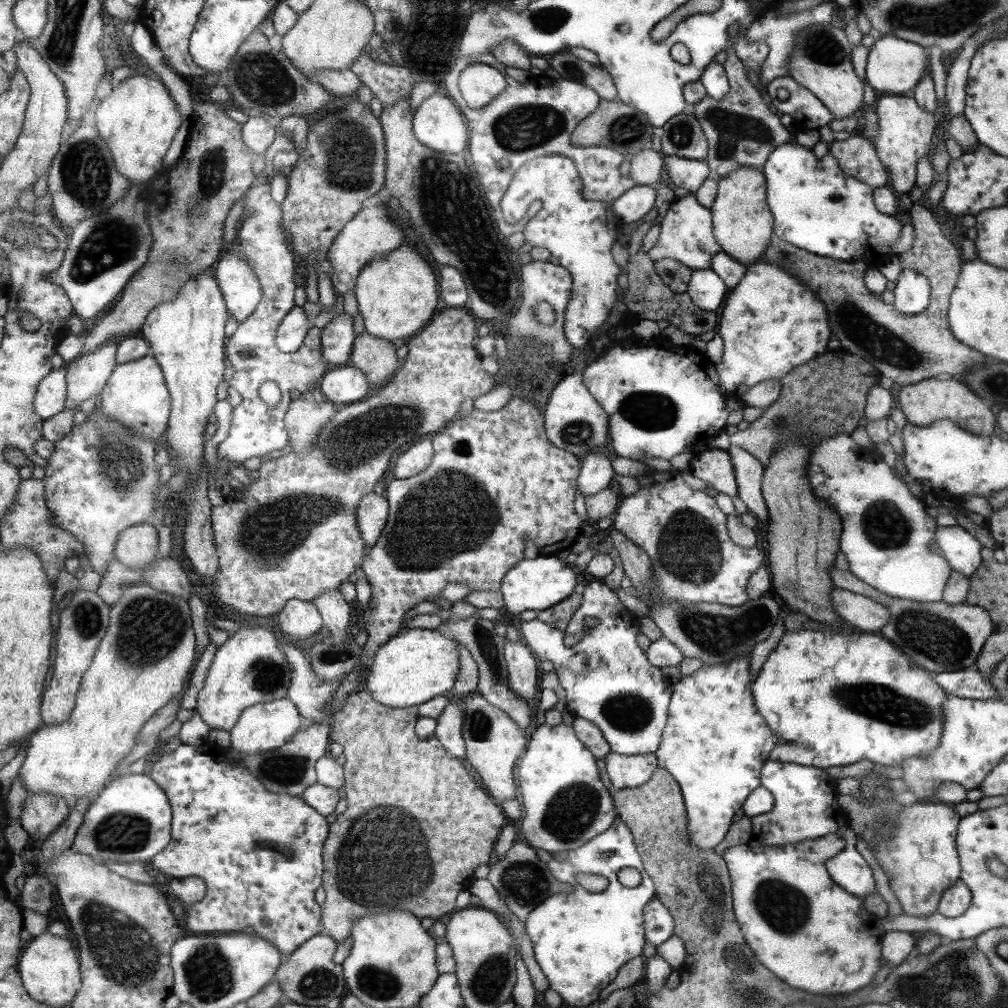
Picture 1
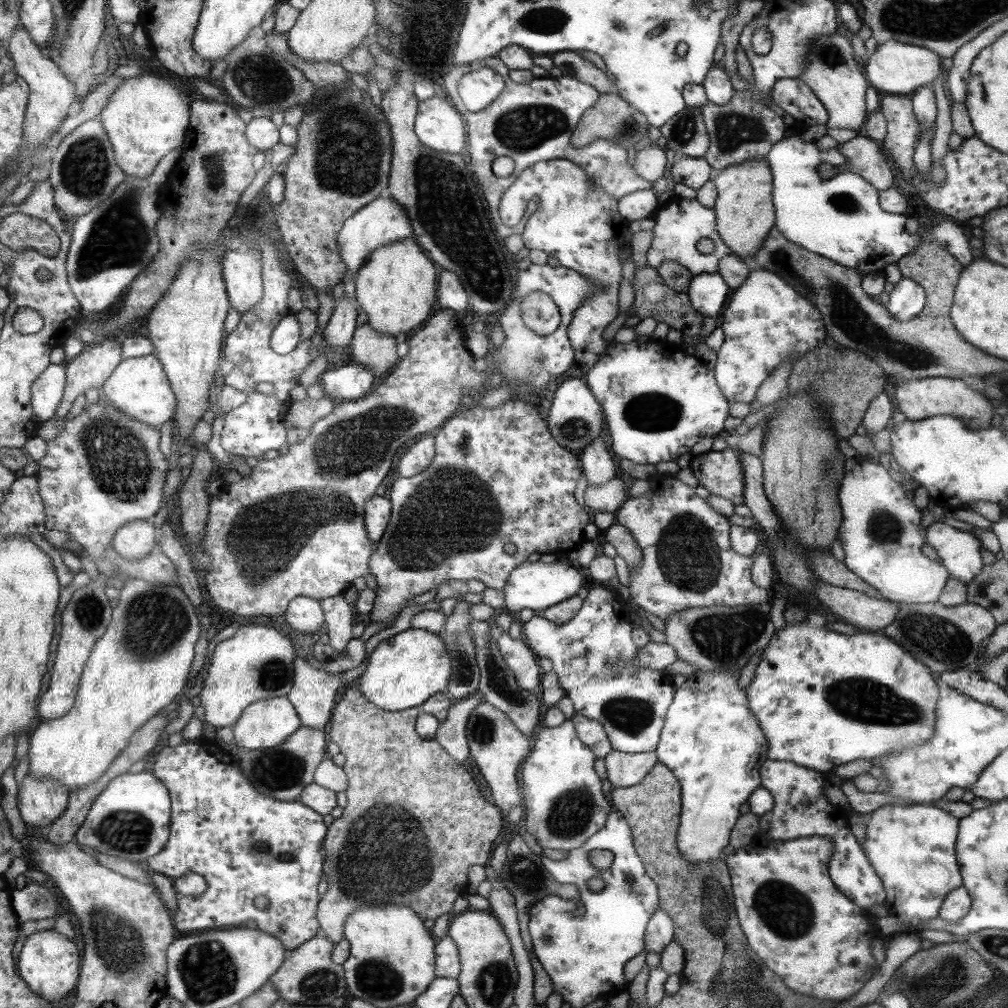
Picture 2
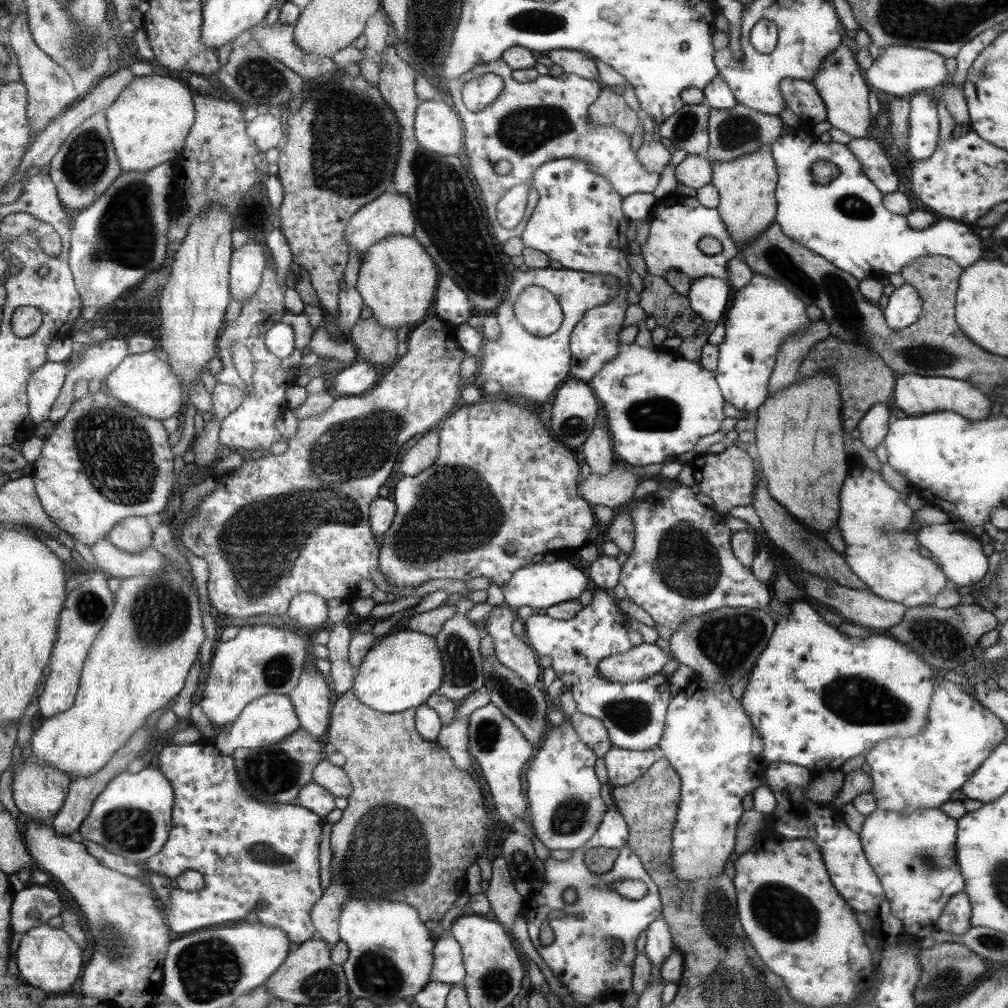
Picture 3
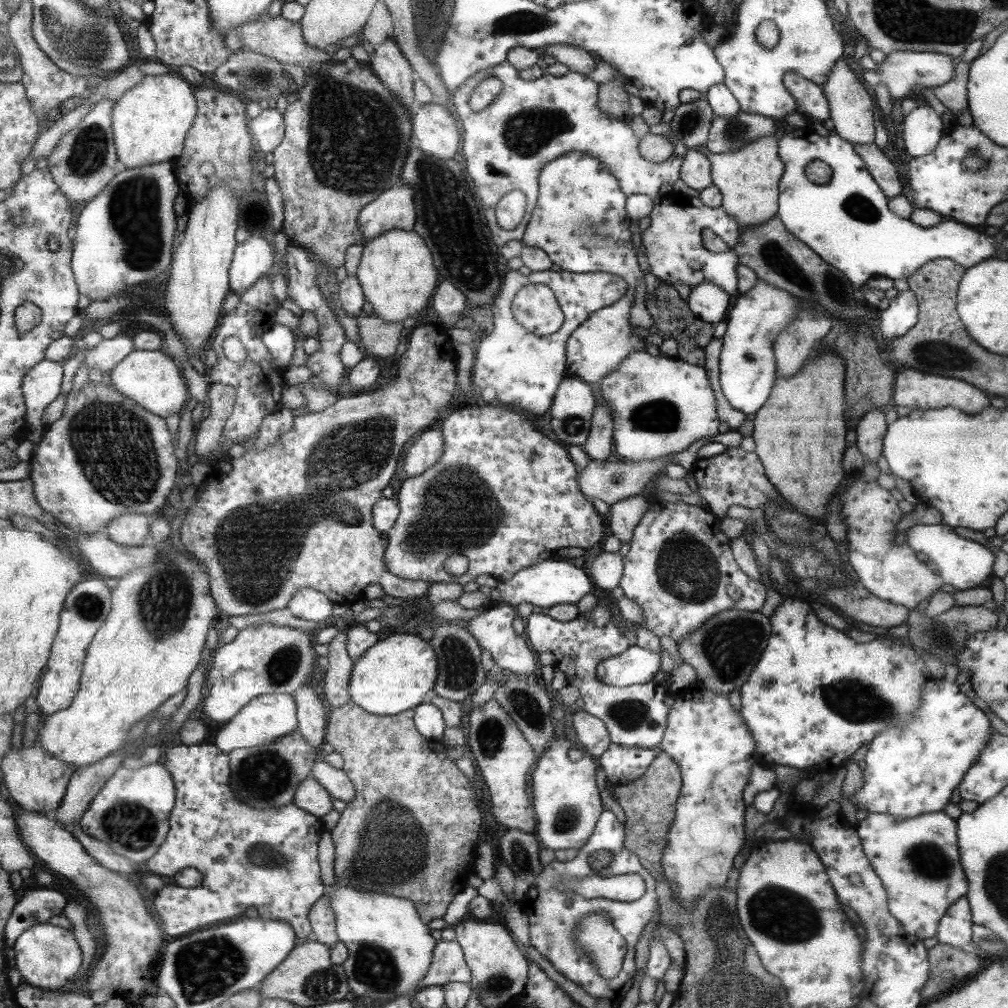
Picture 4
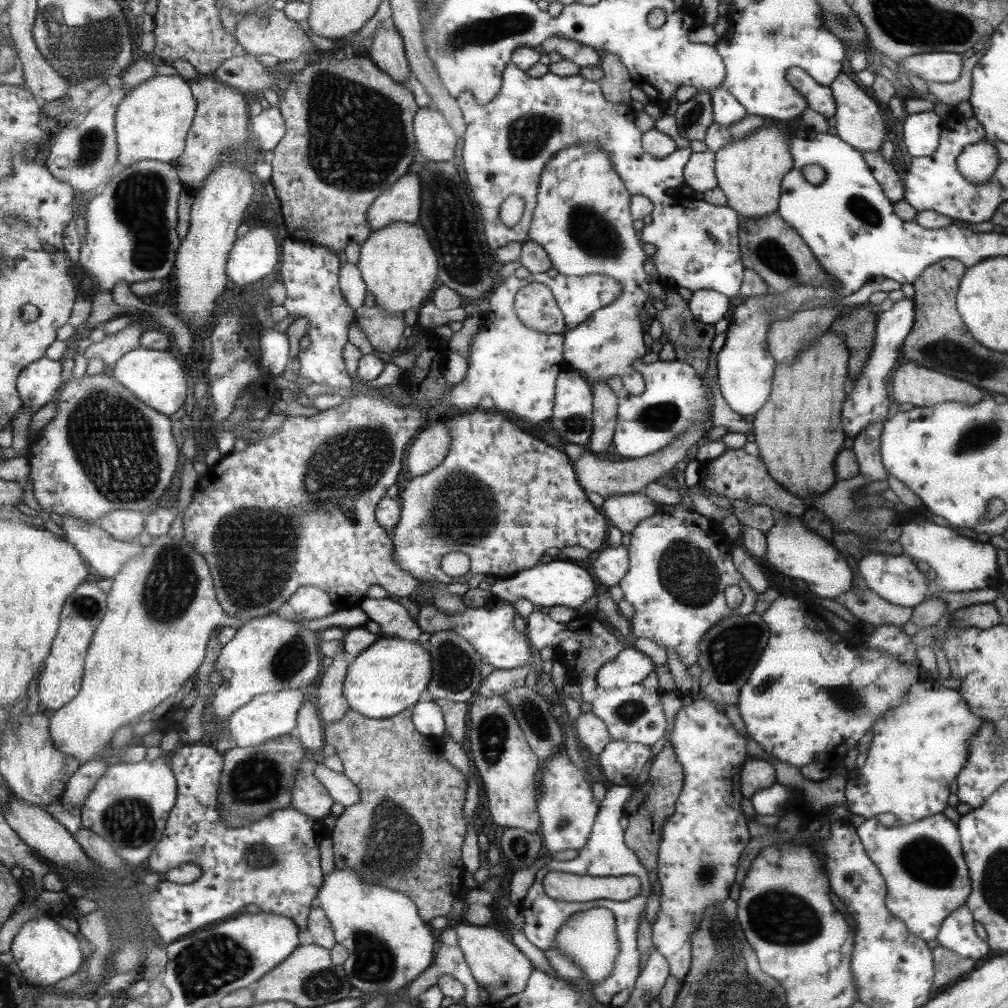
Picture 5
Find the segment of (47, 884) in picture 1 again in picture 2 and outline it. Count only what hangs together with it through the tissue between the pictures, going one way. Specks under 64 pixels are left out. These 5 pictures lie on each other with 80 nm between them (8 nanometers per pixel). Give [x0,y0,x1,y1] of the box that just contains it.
[12,881,57,923]

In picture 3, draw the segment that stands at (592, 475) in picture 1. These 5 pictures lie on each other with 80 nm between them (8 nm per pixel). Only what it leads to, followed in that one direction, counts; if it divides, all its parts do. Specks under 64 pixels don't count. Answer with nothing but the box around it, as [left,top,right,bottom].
[577,419,615,476]

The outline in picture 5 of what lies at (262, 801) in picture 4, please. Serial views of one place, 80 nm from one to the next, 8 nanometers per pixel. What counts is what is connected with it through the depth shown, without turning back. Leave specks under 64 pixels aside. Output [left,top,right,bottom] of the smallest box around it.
[219,733,312,827]

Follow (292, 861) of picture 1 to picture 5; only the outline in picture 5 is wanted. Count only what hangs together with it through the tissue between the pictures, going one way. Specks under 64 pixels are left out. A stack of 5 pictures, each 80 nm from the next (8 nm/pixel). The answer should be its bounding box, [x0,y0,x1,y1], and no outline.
[145,741,332,945]

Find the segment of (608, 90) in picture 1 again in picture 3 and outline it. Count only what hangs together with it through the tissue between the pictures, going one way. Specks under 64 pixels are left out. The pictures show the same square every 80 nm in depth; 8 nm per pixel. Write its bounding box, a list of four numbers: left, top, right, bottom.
[547,49,597,81]

